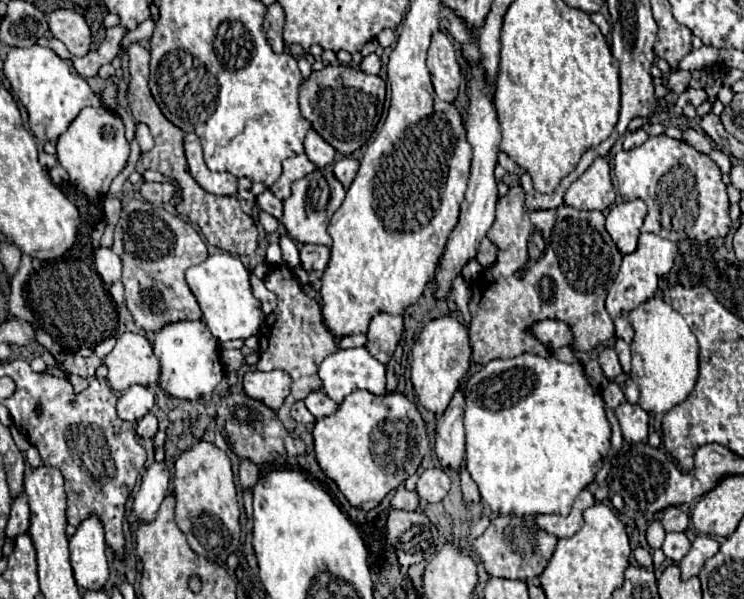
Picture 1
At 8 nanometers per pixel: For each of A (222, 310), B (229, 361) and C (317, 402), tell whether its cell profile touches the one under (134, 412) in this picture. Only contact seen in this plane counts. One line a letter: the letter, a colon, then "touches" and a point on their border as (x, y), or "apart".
A: apart
B: apart
C: apart

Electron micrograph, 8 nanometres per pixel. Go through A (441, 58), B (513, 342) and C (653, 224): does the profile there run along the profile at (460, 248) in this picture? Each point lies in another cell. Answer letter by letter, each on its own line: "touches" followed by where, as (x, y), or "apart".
A: touches (448, 35)
B: touches (494, 218)
C: apart

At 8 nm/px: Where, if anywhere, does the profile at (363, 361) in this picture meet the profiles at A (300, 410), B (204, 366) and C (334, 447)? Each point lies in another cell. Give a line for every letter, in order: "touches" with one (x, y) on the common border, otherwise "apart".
A: apart
B: apart
C: touches (361, 389)

